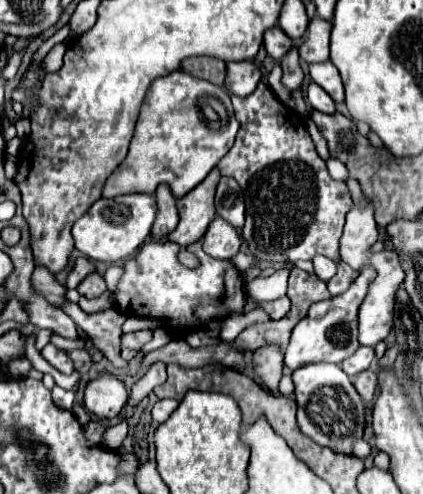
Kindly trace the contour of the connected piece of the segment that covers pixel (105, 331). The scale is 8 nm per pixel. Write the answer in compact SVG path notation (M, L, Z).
M65 303L63 311L75 321L79 329L103 351L103 355L115 365L115 367L127 367L129 361L121 357L121 347L119 347L119 331L121 325L125 323L127 315L123 315L119 309L111 307L107 311L97 311L97 313L85 313L79 305L75 303Z

